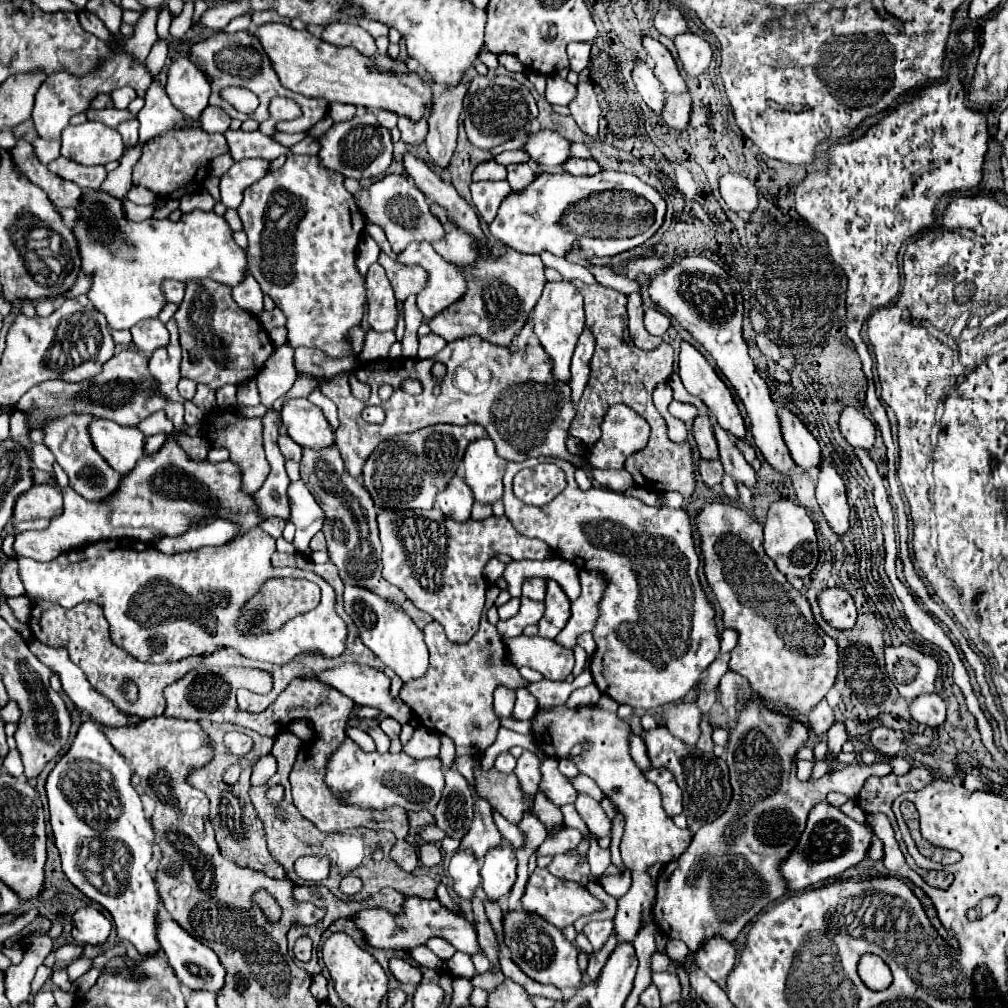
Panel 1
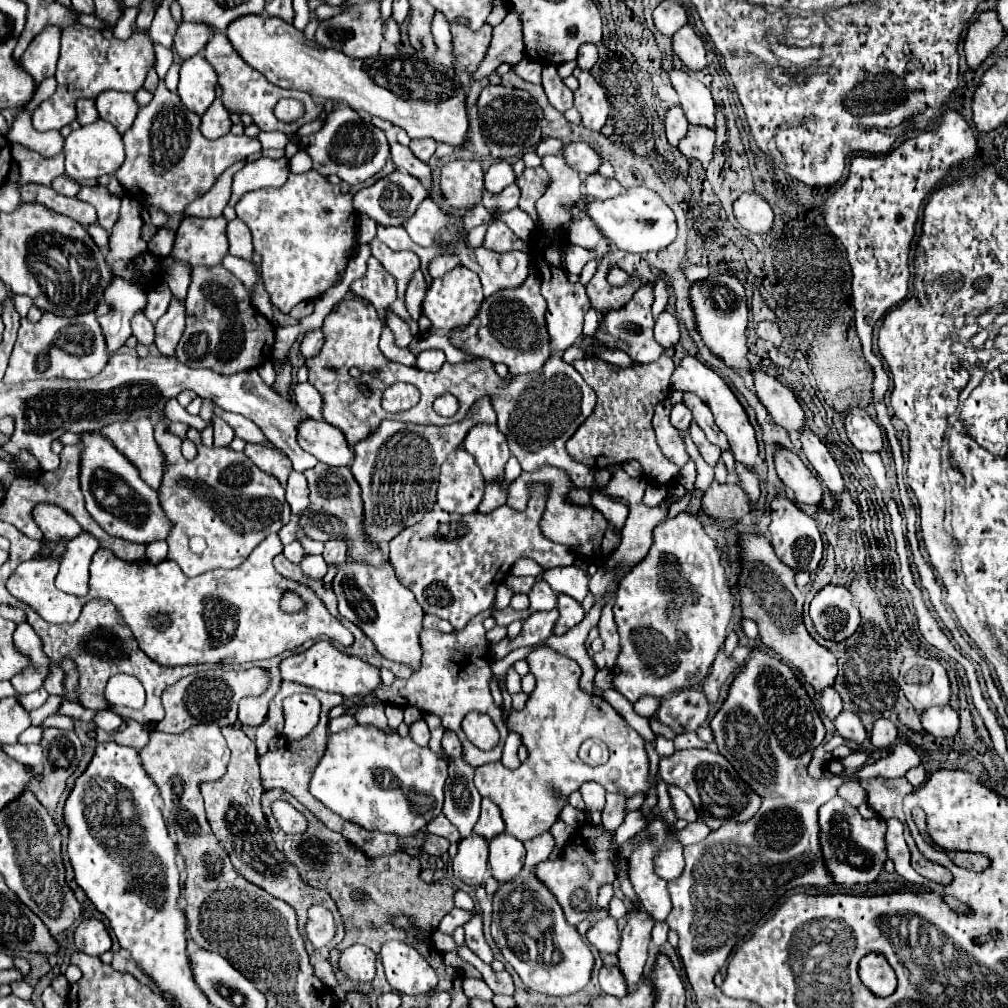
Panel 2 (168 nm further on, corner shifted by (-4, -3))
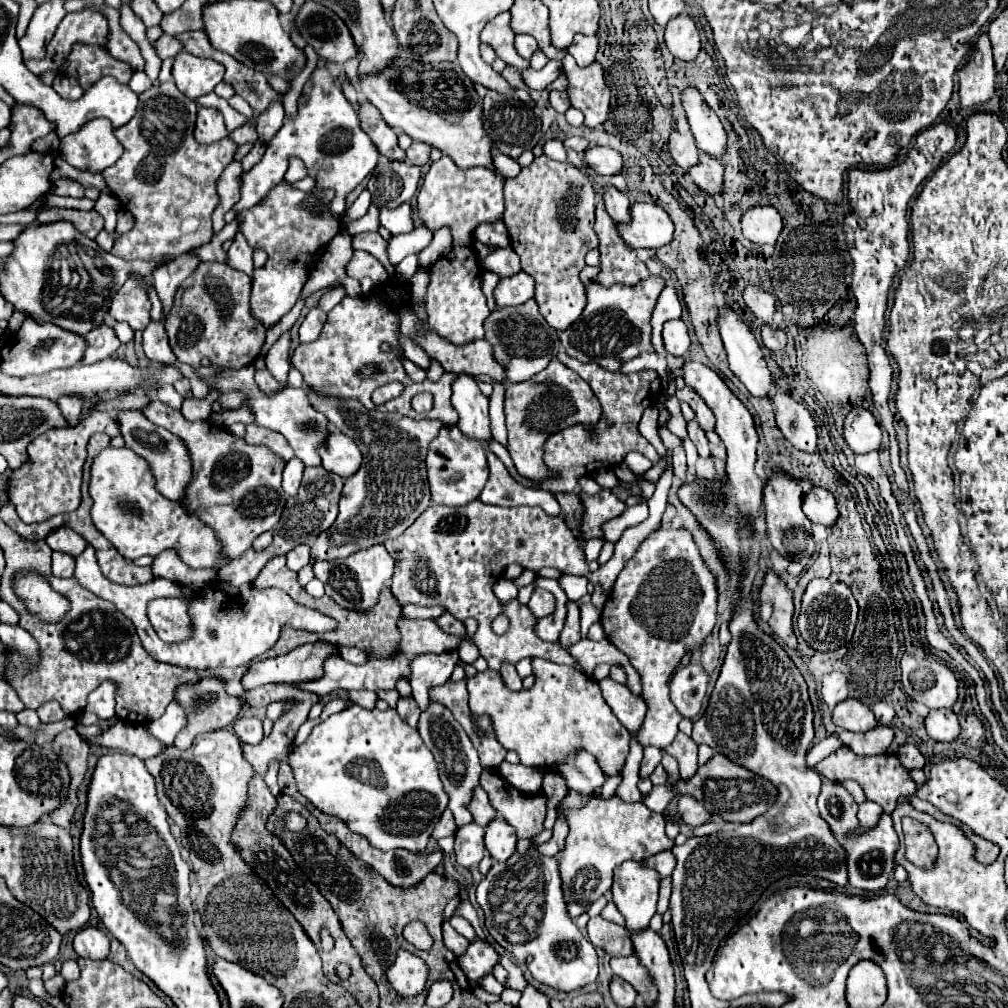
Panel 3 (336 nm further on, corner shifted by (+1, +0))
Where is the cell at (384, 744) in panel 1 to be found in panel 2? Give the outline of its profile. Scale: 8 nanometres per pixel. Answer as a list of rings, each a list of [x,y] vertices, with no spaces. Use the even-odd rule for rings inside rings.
[[[373,703],[373,705],[367,705],[367,707],[361,707],[355,715],[357,723],[363,725],[363,727],[375,727],[379,731],[383,731],[385,735],[391,735],[393,729],[387,725],[387,719],[385,719],[385,713],[383,713],[385,705],[383,703]]]

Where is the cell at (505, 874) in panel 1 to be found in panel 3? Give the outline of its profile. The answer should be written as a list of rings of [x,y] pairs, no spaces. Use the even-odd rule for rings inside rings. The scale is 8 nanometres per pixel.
[[[496,818],[486,826],[486,848],[496,862],[506,862],[516,852],[516,830],[508,822]]]

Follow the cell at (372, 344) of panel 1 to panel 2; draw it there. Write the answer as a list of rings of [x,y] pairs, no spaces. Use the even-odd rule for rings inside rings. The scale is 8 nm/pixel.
[[[391,310],[387,313],[387,325],[389,325],[389,329],[393,331],[395,343],[397,343],[399,347],[407,347],[407,345],[411,343],[413,335],[411,335],[411,331],[409,331],[409,325],[407,325],[405,321],[401,321]]]

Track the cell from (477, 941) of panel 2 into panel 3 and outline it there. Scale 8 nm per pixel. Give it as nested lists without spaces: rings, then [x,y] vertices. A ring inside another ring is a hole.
[[[476,940],[468,946],[468,950],[458,958],[458,966],[466,974],[472,988],[482,986],[482,978],[492,974],[494,966],[498,964],[496,950],[482,940]]]

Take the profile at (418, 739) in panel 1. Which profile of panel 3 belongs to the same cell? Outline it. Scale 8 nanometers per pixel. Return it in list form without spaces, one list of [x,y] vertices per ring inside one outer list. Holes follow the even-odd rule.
[[[410,696],[410,698],[398,698],[398,704],[396,704],[396,710],[398,710],[398,714],[412,726],[412,728],[416,728],[416,724],[418,724],[418,716],[420,716],[420,708],[418,708],[418,704],[414,702],[414,698]]]

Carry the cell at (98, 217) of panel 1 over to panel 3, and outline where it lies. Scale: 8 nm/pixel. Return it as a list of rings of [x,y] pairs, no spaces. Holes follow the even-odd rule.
[[[102,324],[98,328],[94,328],[92,332],[88,332],[86,336],[86,352],[84,352],[84,358],[82,358],[82,364],[94,364],[94,362],[100,362],[100,360],[106,360],[110,358],[118,346],[120,346],[120,340],[116,338],[114,330],[110,324]]]

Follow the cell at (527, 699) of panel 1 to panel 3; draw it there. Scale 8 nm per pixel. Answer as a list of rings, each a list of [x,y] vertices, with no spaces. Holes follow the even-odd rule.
[[[502,762],[502,764],[500,764],[500,776],[502,776],[510,786],[514,786],[516,790],[520,790],[520,792],[524,792],[524,794],[532,794],[534,790],[540,790],[544,772],[542,772],[542,770],[536,770],[536,768],[522,766],[522,764]]]

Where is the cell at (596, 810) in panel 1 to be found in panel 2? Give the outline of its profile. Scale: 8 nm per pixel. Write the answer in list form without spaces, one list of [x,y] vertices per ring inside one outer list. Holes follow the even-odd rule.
[[[593,781],[583,783],[579,791],[581,791],[581,795],[583,795],[587,813],[601,811],[601,809],[605,807],[605,789],[603,789],[599,783],[593,783]]]

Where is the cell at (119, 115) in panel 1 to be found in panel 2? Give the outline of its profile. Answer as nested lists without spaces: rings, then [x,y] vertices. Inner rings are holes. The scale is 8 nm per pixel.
[[[79,99],[77,101],[77,121],[81,125],[89,125],[89,123],[99,121],[95,99]]]

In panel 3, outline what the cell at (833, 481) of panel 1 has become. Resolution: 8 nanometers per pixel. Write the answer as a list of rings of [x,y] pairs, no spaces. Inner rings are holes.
[[[780,390],[774,392],[770,400],[776,412],[776,426],[786,440],[798,450],[816,452],[816,426],[810,412]]]

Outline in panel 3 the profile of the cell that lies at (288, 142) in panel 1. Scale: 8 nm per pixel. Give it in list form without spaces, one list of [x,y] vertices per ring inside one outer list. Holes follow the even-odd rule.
[[[166,82],[160,86],[152,86],[142,92],[138,102],[138,110],[134,118],[116,130],[116,138],[124,146],[124,154],[120,160],[104,170],[106,184],[110,192],[120,200],[120,204],[134,216],[134,228],[124,236],[118,236],[114,248],[110,250],[114,256],[124,260],[174,260],[184,252],[210,242],[212,238],[212,212],[220,204],[220,196],[216,192],[216,182],[222,170],[232,162],[236,144],[230,138],[220,142],[202,146],[194,140],[194,122],[196,122],[196,102],[184,96],[174,84]]]

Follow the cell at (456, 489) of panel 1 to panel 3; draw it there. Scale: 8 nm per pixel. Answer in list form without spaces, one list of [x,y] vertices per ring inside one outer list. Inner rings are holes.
[[[456,424],[444,426],[440,428],[440,434],[432,440],[432,446],[428,446],[426,470],[428,470],[432,500],[436,504],[464,506],[480,496],[488,480],[488,462],[484,444],[476,442],[474,438],[464,438],[464,434]]]

